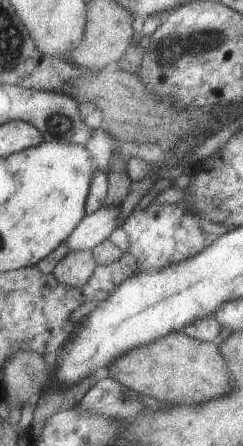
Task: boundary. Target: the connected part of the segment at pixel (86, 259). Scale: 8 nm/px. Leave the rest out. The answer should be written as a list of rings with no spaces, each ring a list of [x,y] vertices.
[[[93,249],[70,251],[53,273],[62,284],[82,288],[93,277],[97,265]]]

